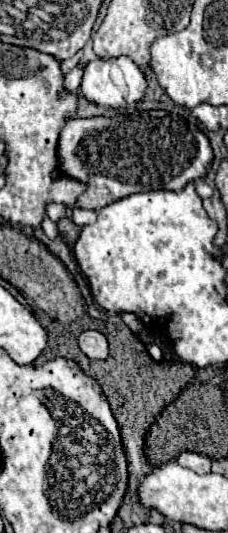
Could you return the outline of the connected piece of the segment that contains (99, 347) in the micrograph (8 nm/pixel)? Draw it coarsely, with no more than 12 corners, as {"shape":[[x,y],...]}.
{"shape":[[84,331],[78,345],[90,359],[106,359],[106,337]]}

